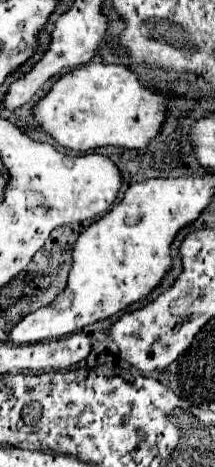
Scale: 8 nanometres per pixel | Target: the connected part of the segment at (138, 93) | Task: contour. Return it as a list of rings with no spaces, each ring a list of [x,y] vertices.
[[[89,62],[53,82],[51,90],[33,106],[39,128],[69,150],[87,152],[101,146],[145,148],[159,134],[167,110],[165,96],[145,90],[137,76],[121,64]]]

